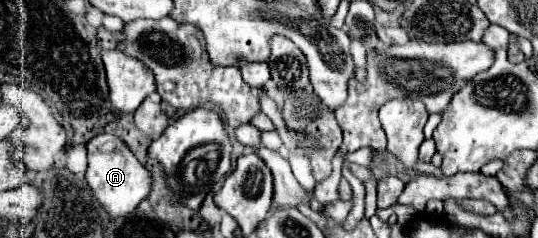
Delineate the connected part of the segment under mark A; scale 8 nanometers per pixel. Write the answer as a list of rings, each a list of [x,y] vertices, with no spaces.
[[[98,135],[86,145],[88,149],[88,171],[86,183],[92,189],[94,197],[102,205],[102,209],[112,217],[124,217],[132,213],[142,199],[150,193],[150,173],[144,165],[134,157],[134,153],[114,135]]]

